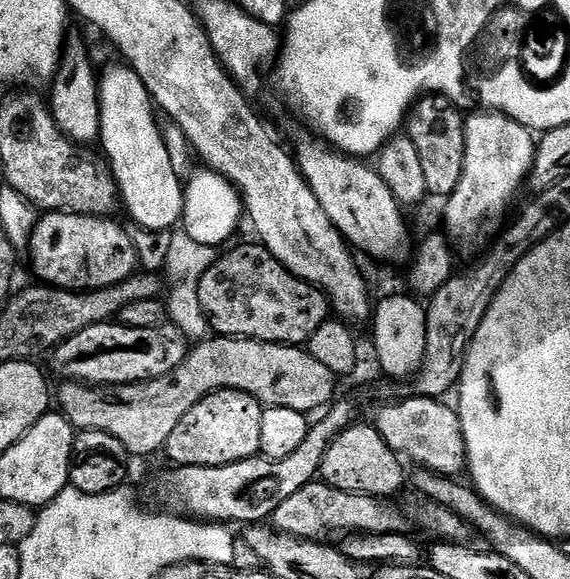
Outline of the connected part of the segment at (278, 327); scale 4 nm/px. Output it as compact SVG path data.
M253 245L219 253L216 264L200 276L200 308L204 308L209 329L223 338L255 338L258 342L305 347L312 332L331 317L329 298L279 264L265 246Z

